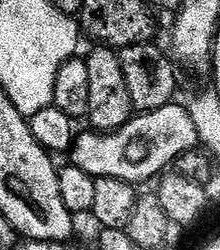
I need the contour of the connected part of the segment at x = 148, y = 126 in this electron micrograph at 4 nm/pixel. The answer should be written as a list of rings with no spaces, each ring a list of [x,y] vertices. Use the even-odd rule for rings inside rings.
[[[172,103],[157,111],[132,116],[131,120],[112,133],[80,132],[69,150],[70,164],[81,167],[81,171],[94,178],[121,179],[136,187],[142,186],[142,181],[154,182],[160,174],[170,170],[175,160],[185,155],[185,151],[199,145],[190,108],[186,104],[179,104]]]

